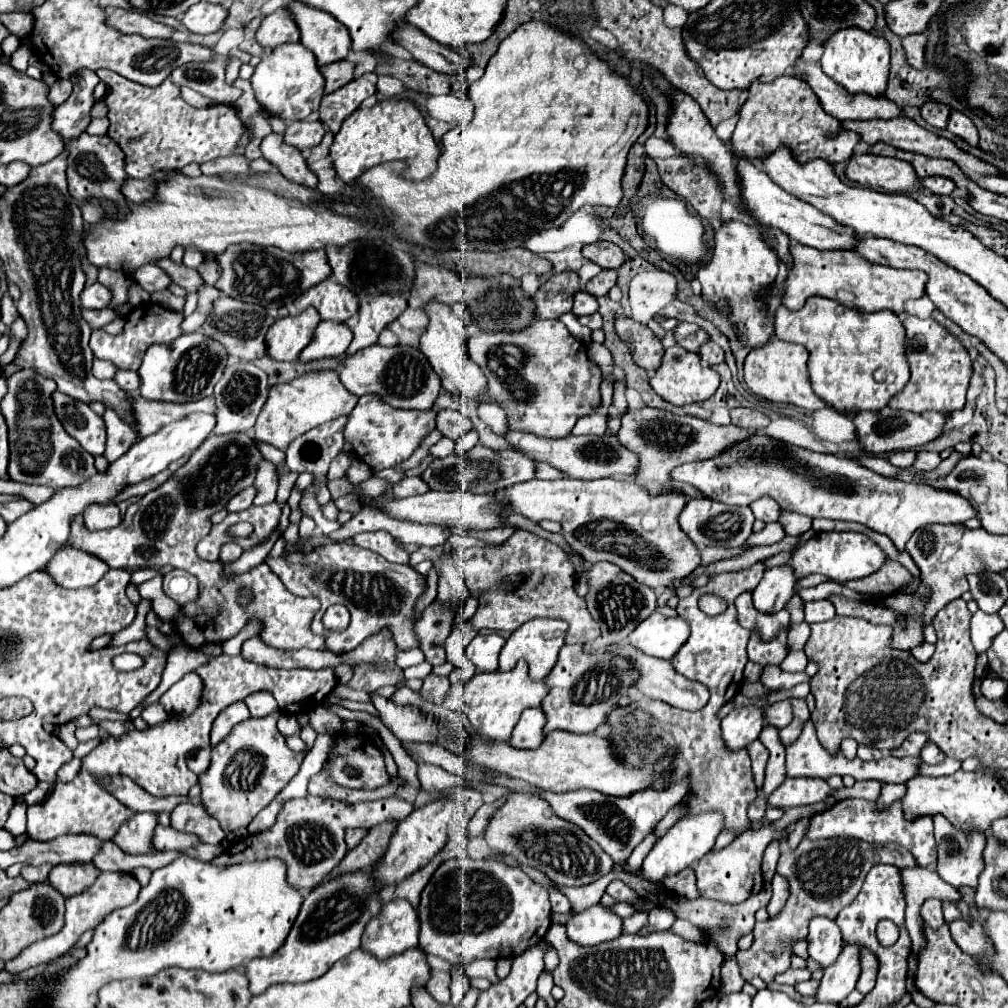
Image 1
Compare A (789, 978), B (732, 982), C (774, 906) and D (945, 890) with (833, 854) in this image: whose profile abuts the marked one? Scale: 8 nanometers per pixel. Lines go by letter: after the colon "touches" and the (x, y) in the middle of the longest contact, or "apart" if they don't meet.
A: touches (780, 972)
B: touches (739, 968)
C: touches (788, 894)
D: touches (909, 867)

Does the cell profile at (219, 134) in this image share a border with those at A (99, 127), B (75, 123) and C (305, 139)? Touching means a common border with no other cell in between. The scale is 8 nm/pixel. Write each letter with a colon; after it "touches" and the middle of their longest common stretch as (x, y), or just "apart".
A: touches (109, 124)
B: touches (97, 75)
C: apart

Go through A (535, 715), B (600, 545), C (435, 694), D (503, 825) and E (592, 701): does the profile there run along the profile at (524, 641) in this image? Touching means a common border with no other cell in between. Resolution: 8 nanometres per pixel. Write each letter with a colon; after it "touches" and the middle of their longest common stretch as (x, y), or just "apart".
A: apart
B: apart
C: apart
D: apart
E: touches (555, 663)

